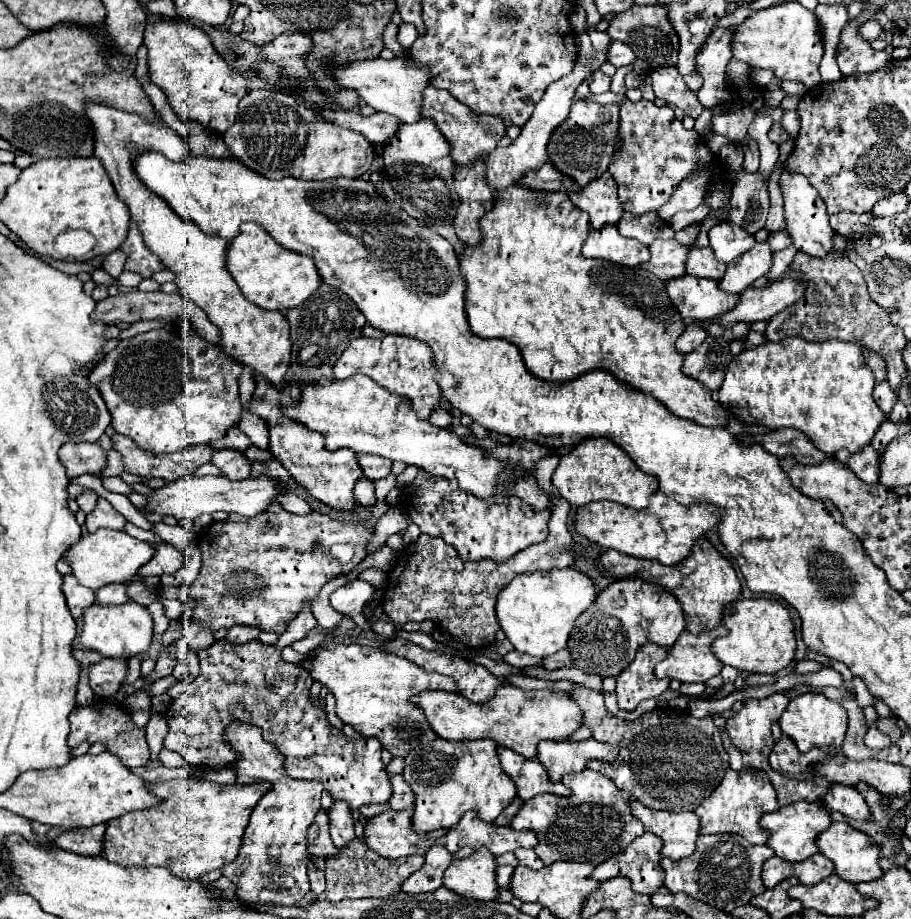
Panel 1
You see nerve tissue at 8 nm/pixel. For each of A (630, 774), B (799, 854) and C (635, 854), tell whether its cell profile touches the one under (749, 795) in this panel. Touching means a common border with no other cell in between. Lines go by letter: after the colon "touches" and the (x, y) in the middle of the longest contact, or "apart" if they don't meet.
A: touches (712, 791)
B: touches (763, 828)
C: apart

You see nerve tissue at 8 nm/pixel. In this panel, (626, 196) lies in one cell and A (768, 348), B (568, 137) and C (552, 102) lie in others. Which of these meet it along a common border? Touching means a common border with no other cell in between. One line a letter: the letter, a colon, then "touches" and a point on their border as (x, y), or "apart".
A: apart
B: touches (619, 138)
C: apart

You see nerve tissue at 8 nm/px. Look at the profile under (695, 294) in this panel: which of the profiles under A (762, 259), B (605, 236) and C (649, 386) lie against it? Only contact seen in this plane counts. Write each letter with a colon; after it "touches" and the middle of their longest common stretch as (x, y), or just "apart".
A: touches (725, 290)
B: apart
C: touches (674, 304)

